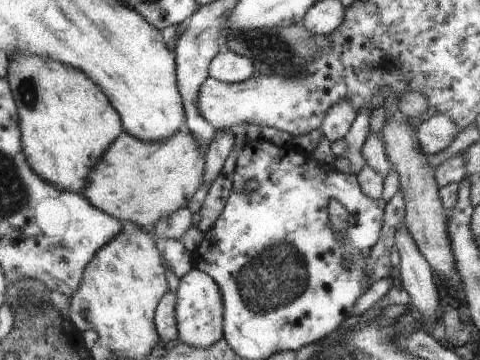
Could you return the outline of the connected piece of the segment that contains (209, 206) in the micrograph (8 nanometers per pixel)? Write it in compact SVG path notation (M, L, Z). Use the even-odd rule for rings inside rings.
M222 174L220 177L216 177L212 187L209 187L206 198L199 210L201 220L198 228L200 231L207 233L216 223L216 219L220 217L220 213L226 205L226 200L232 193L233 180L231 177L232 175Z

